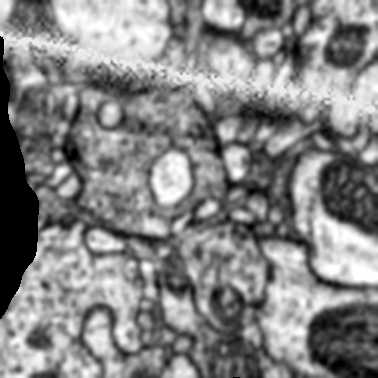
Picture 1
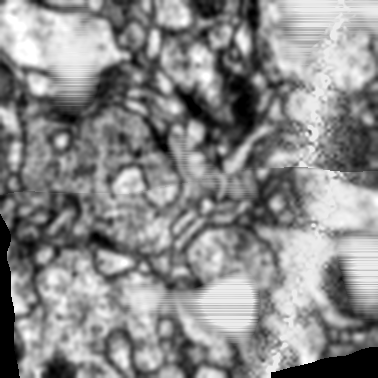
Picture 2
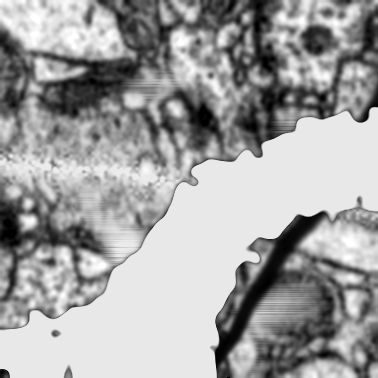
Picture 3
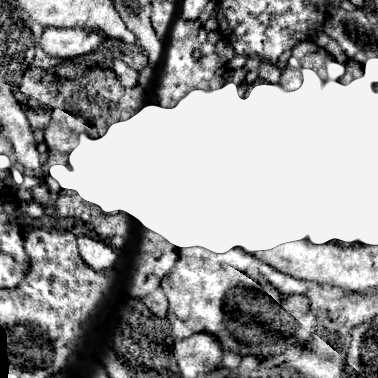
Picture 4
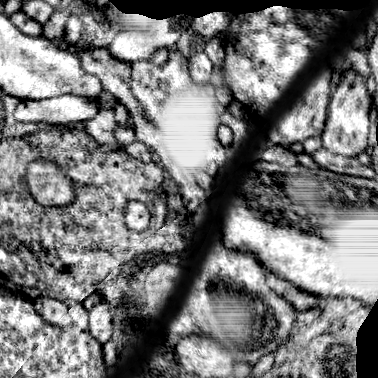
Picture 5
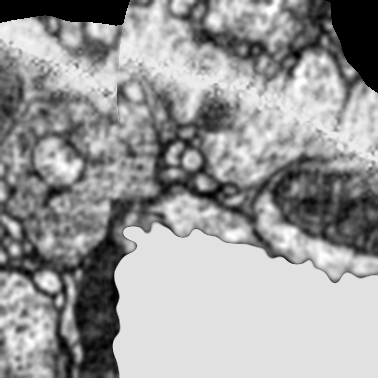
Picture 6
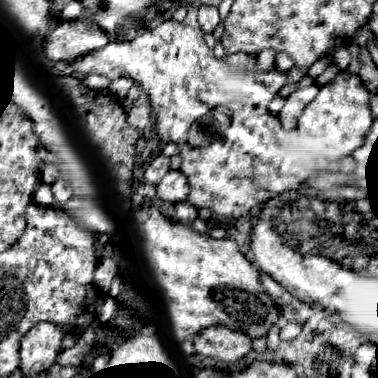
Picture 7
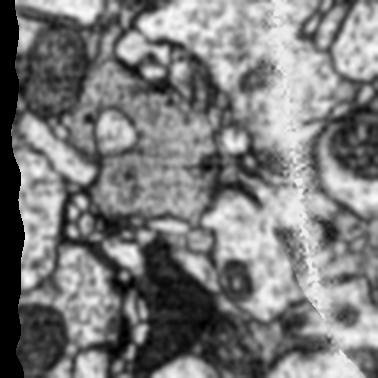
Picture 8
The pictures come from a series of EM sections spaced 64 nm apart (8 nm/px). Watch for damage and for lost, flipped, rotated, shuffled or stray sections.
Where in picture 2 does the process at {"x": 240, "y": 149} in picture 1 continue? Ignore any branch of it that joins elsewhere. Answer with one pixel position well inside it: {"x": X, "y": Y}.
{"x": 196, "y": 162}

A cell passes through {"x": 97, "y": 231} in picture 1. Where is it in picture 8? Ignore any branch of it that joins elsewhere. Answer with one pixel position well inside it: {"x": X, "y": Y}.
{"x": 127, "y": 255}

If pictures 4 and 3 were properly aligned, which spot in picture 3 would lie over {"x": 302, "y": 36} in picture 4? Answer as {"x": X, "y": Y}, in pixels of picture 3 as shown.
{"x": 350, "y": 56}

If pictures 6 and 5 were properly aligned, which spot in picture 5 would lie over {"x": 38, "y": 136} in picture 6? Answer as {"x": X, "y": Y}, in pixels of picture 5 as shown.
{"x": 26, "y": 154}

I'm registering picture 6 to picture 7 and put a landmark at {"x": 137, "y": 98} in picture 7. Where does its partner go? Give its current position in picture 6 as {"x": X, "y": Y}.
{"x": 137, "y": 83}

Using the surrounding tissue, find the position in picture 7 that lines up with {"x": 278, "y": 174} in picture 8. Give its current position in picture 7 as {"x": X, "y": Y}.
{"x": 214, "y": 227}

